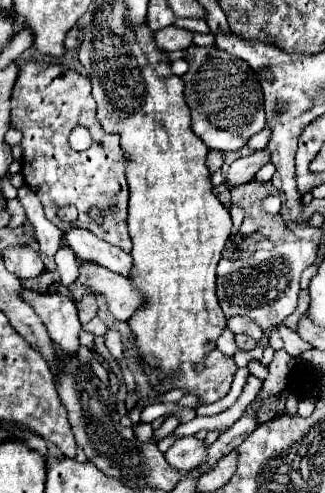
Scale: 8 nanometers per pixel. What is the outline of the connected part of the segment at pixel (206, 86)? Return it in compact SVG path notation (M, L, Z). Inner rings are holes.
M191 45L187 51L189 71L183 75L183 79L185 99L191 109L195 135L201 137L209 149L243 149L247 145L247 139L265 127L263 91L259 81L255 79L253 69L245 61L217 47Z

